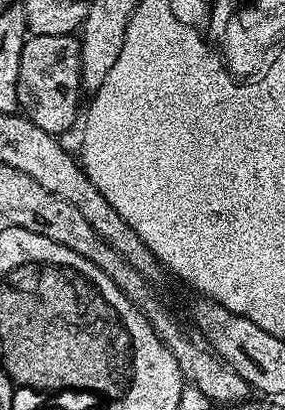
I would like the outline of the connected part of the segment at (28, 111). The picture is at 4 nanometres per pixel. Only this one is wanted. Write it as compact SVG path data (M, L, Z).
M36 34L27 37L20 52L20 72L16 92L21 113L29 118L32 124L36 124L36 128L44 128L44 132L62 136L77 118L79 121L78 101L84 97L80 64L81 44L74 34L60 36Z

